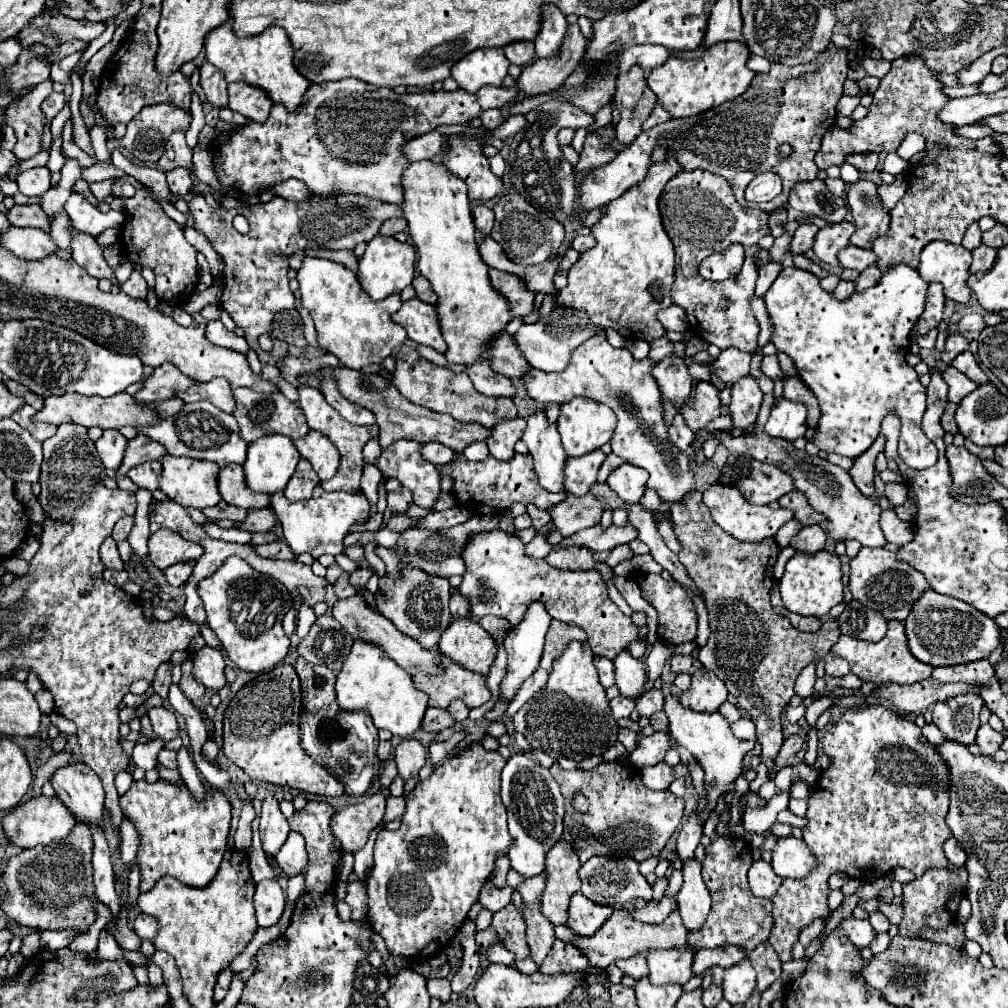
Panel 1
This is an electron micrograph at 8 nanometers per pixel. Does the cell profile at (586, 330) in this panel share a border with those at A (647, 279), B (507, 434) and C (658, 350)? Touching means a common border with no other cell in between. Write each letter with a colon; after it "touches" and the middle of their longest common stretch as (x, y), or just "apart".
A: touches (581, 309)
B: apart
C: apart

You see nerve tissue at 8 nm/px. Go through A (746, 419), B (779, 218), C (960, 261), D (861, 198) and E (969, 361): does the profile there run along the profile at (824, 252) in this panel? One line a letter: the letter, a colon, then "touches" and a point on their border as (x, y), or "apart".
A: apart
B: apart
C: apart
D: touches (852, 233)
E: apart

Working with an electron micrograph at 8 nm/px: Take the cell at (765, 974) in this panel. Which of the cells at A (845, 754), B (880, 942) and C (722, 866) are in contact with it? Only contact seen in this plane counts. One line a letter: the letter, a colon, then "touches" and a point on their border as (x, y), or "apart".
A: touches (775, 951)
B: apart
C: touches (756, 946)

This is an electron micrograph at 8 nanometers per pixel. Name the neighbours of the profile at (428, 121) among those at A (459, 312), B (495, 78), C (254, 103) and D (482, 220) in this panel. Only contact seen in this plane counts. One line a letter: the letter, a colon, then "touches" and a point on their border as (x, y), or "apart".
A: touches (402, 183)
B: touches (480, 88)
C: touches (265, 120)
D: apart

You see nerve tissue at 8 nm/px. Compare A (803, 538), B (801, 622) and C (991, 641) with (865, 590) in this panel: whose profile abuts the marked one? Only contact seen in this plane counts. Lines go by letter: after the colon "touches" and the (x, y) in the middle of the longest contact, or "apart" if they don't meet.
A: apart
B: apart
C: touches (914, 603)

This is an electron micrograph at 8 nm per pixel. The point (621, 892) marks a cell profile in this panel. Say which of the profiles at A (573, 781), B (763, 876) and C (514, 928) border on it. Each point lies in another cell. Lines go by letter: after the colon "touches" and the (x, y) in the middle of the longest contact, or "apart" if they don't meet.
A: touches (613, 857)
B: apart
C: apart

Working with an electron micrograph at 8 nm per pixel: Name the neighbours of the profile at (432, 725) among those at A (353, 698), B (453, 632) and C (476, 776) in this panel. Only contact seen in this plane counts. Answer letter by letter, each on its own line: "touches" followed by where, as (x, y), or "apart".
A: touches (423, 718)
B: apart
C: apart

